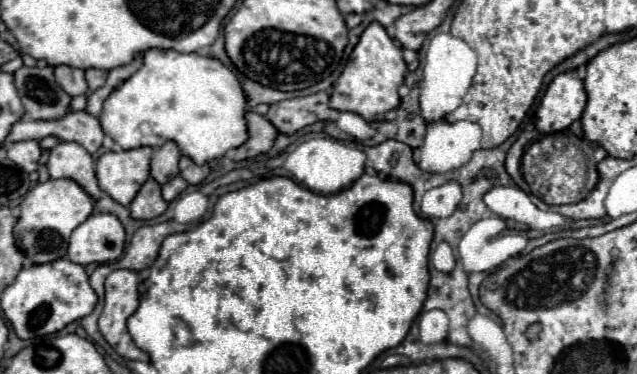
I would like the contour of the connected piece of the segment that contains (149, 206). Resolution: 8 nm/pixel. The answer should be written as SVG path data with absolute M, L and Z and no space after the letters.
M149 179L131 201L129 211L135 219L155 219L165 213L167 201L161 195L161 185L155 179Z

